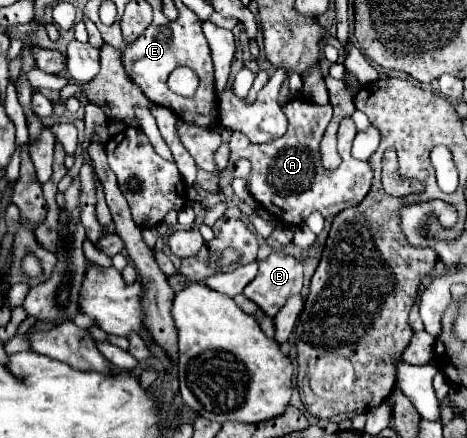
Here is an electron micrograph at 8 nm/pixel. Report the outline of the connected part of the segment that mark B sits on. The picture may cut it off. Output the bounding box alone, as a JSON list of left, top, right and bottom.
[243,253,303,317]

